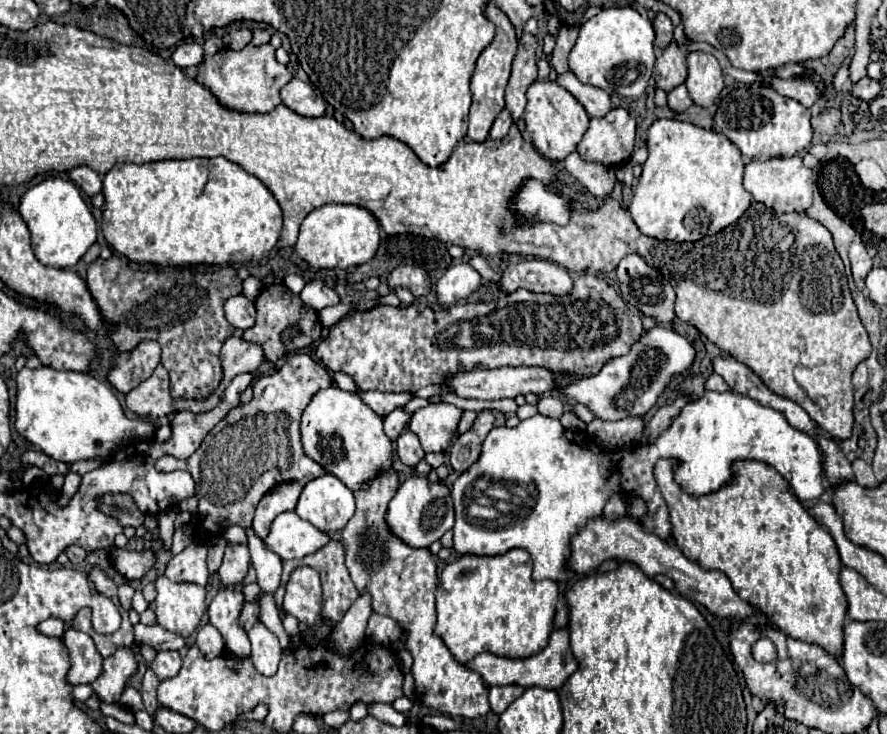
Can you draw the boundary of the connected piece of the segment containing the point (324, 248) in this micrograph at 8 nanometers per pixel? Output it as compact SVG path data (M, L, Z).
M322 205L314 209L302 223L296 251L316 269L348 269L364 265L376 255L380 245L380 223L364 207L358 205Z

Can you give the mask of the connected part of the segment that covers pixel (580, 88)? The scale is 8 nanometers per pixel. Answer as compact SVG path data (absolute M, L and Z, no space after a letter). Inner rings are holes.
M572 71L560 73L556 77L556 83L562 85L564 89L568 89L582 103L582 107L588 111L590 117L606 115L606 111L610 111L610 107L612 107L610 95L606 91L602 91L602 89L598 89L594 85L580 83Z

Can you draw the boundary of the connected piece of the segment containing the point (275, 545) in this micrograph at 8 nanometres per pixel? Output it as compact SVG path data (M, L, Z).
M286 511L272 521L264 543L278 553L280 559L302 559L322 549L328 541L330 537L326 531L300 519L294 511Z

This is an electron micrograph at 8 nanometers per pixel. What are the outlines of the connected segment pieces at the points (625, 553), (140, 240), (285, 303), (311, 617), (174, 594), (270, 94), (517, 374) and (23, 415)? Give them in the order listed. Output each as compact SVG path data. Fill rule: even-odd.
M604 517L592 519L586 529L582 529L574 539L572 539L572 555L570 555L570 563L568 567L574 569L580 575L592 573L598 565L602 565L608 559L616 559L616 561L628 561L636 567L640 567L644 571L646 577L656 577L660 573L668 575L674 585L676 591L690 599L692 603L700 603L704 605L710 613L720 615L720 617L748 617L754 613L754 607L746 601L742 601L736 591L732 589L728 577L720 571L706 571L702 567L698 567L696 563L692 563L690 559L686 559L682 555L682 551L678 547L672 547L668 543L664 543L662 539L658 539L652 533L646 533L634 519L630 517L622 517L620 521L606 521Z
M214 157L214 159L172 159L172 161L156 161L156 163L118 163L114 165L106 177L104 177L104 211L102 211L102 233L106 241L122 255L126 255L130 261L136 263L150 263L150 265L194 265L194 263L208 263L208 265L232 265L232 263L250 263L252 259L260 261L262 257L268 257L268 253L274 249L278 243L280 231L282 231L282 209L272 195L272 191L254 175L246 173L240 165L228 161L226 157Z
M278 283L278 285L268 285L260 291L260 295L256 297L256 309L258 309L258 317L254 327L244 331L244 339L258 343L264 349L266 361L278 361L290 353L296 353L308 345L312 345L322 331L322 323L318 319L318 313L312 317L312 311L308 315L306 313L306 305L304 303L296 303L298 297L294 297L294 293Z
M298 567L290 575L290 581L286 583L286 595L284 595L284 609L294 615L298 621L304 623L318 623L318 611L322 609L322 587L318 573L312 567Z
M166 575L156 579L156 621L166 631L190 637L206 613L206 589L194 583L172 583Z
M248 43L240 51L224 47L214 55L204 55L194 79L204 85L226 109L240 113L268 113L280 105L280 89L292 79L292 73L276 61L274 53L276 49L270 43L258 47Z
M500 367L500 369L478 369L478 371L464 371L458 375L452 375L446 385L452 385L458 397L466 399L504 399L504 397L516 397L518 393L534 393L538 397L554 393L554 373L540 369L540 367Z
M52 367L20 369L16 377L16 430L48 457L64 463L110 457L126 443L146 439L154 427L128 419L116 395L88 373L56 371Z

